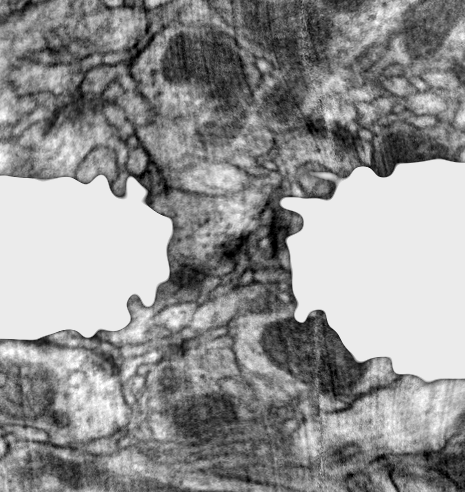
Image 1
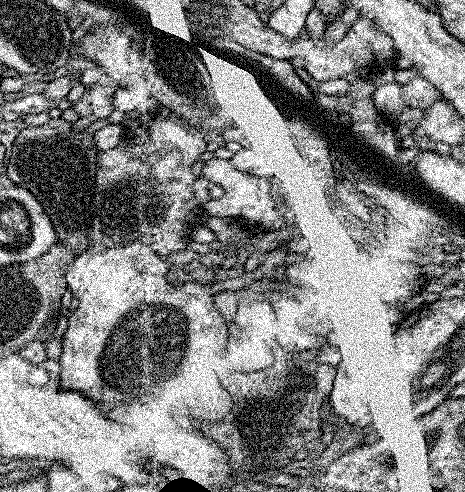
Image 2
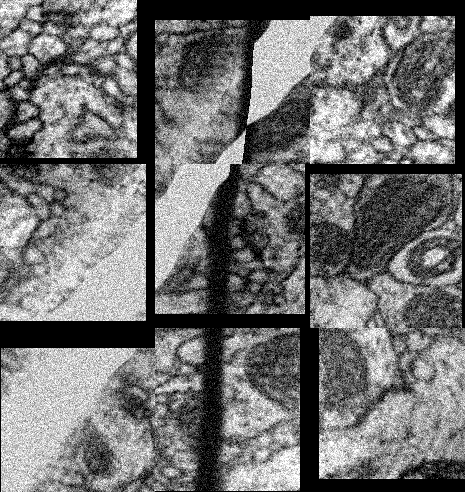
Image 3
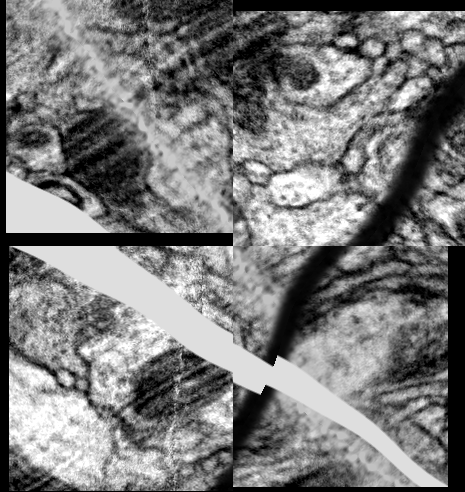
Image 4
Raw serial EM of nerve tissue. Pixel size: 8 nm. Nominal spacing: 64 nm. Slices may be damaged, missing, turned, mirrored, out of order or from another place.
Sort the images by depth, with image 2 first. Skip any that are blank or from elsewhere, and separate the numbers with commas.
2, 3, 1, 4

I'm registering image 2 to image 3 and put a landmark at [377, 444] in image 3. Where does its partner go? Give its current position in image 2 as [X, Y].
[99, 441]

